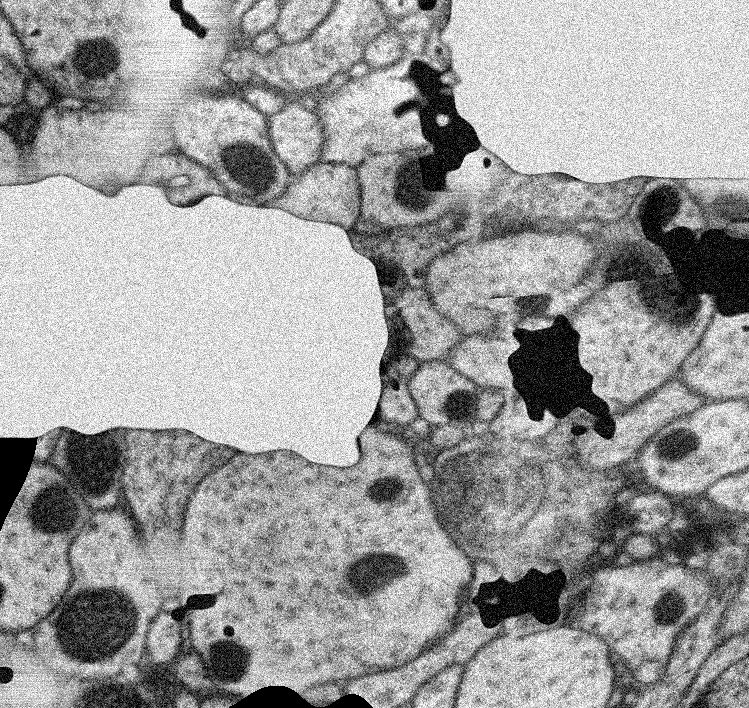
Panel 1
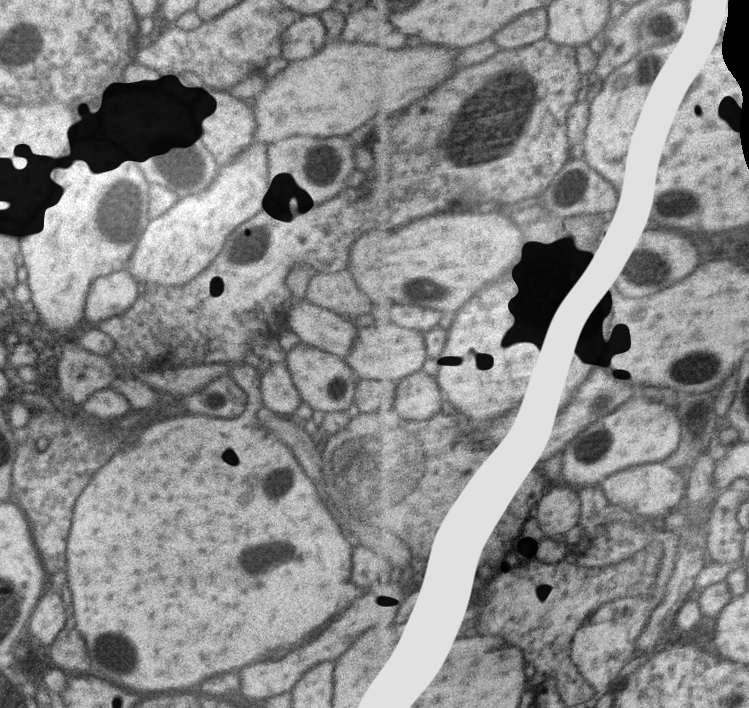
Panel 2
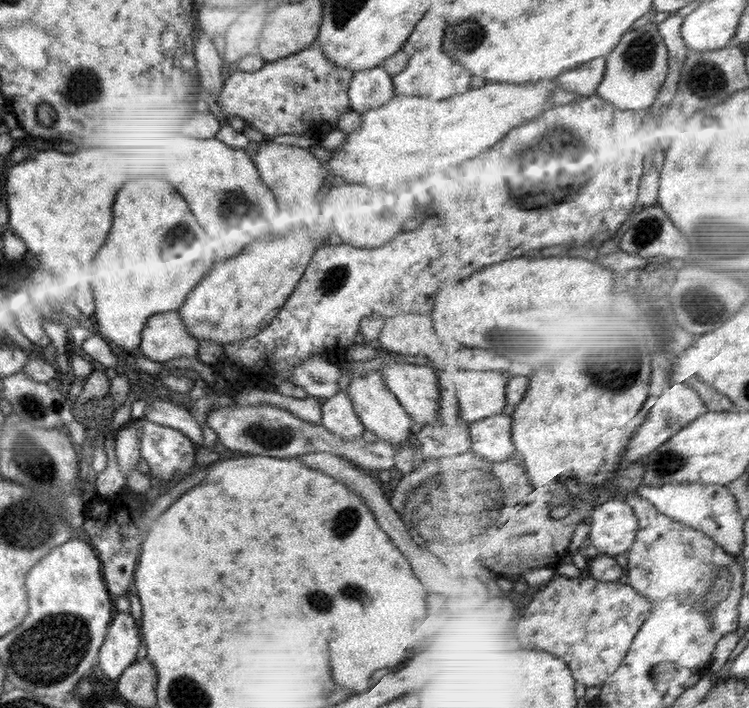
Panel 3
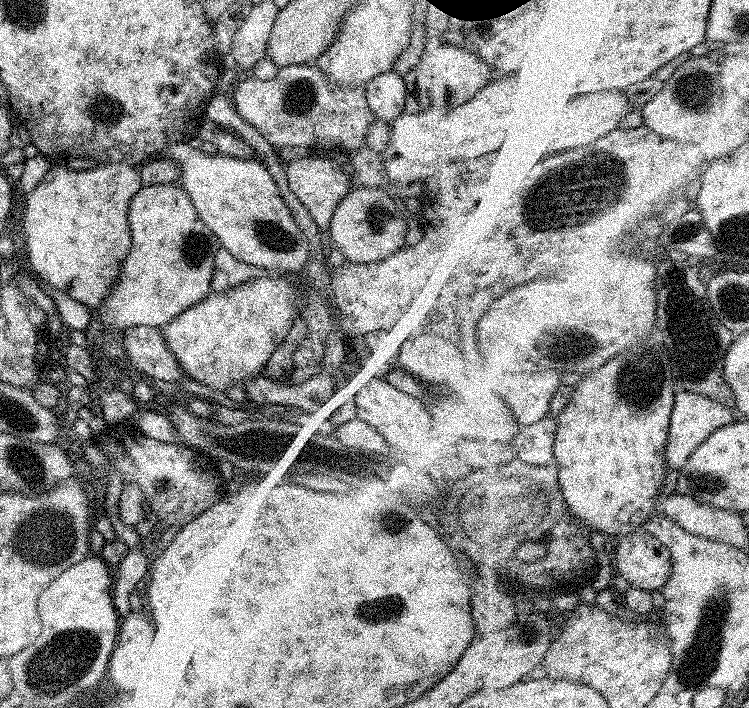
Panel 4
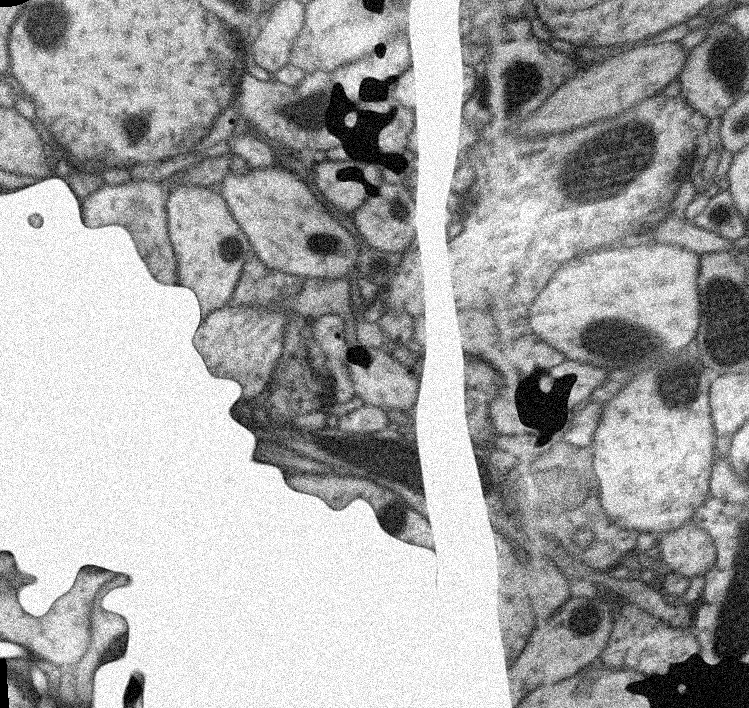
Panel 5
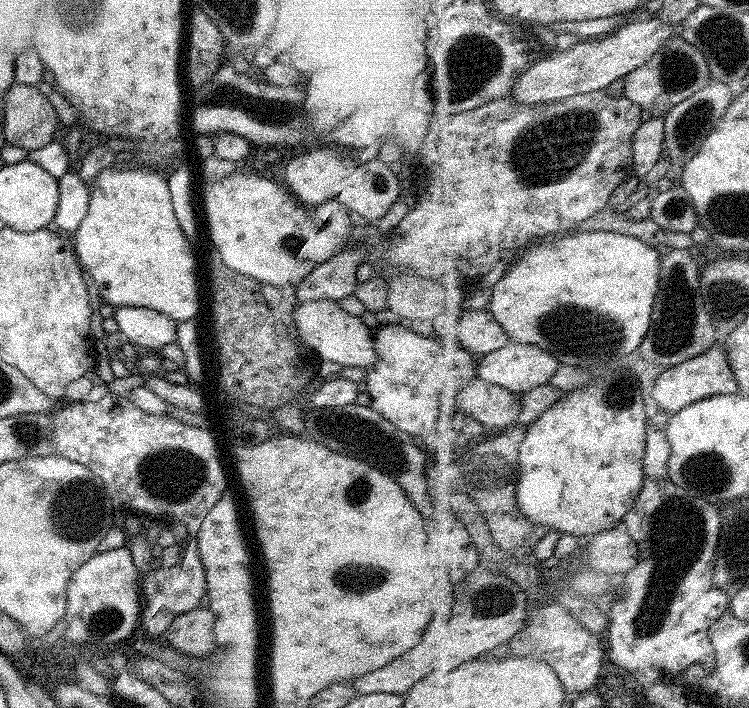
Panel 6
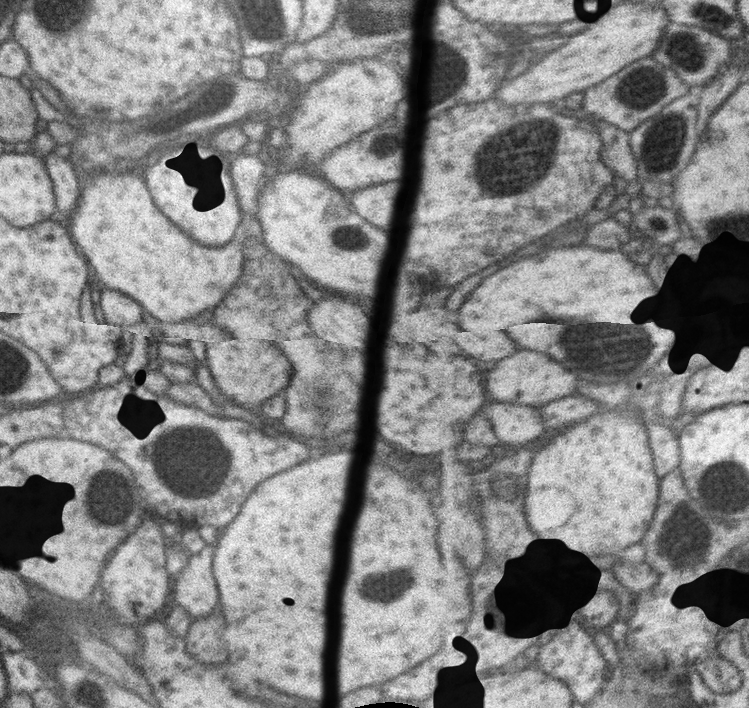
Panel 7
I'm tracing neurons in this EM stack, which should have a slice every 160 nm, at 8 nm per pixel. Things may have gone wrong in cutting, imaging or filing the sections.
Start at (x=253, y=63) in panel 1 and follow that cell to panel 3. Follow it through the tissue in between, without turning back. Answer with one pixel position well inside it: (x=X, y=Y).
(x=305, y=95)

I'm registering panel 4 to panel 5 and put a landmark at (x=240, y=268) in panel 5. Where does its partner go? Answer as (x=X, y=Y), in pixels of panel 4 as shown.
(x=216, y=266)

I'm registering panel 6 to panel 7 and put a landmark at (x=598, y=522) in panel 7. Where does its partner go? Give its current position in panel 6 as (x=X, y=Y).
(x=591, y=511)

